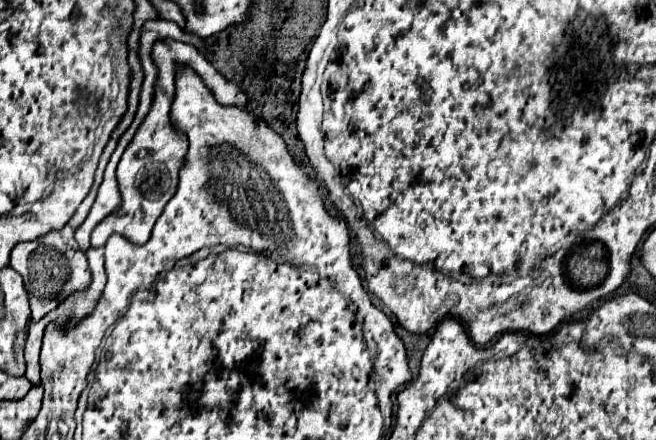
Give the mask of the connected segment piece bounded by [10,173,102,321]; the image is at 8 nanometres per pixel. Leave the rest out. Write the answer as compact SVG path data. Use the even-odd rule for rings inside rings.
M96 173L96 181L94 181L88 197L84 199L84 203L76 209L76 213L72 215L72 219L60 231L50 231L48 235L36 239L36 241L18 243L12 249L10 267L16 273L20 273L22 279L24 279L24 289L28 291L30 309L32 309L32 321L42 319L52 309L56 309L68 295L72 295L72 291L82 291L92 281L92 275L88 271L86 255L78 247L76 239L72 237L72 229L76 231L76 227L80 227L80 223L84 223L84 219L86 219L86 215L88 215L94 199L96 199L96 191L98 191L100 183L102 183L102 175Z

